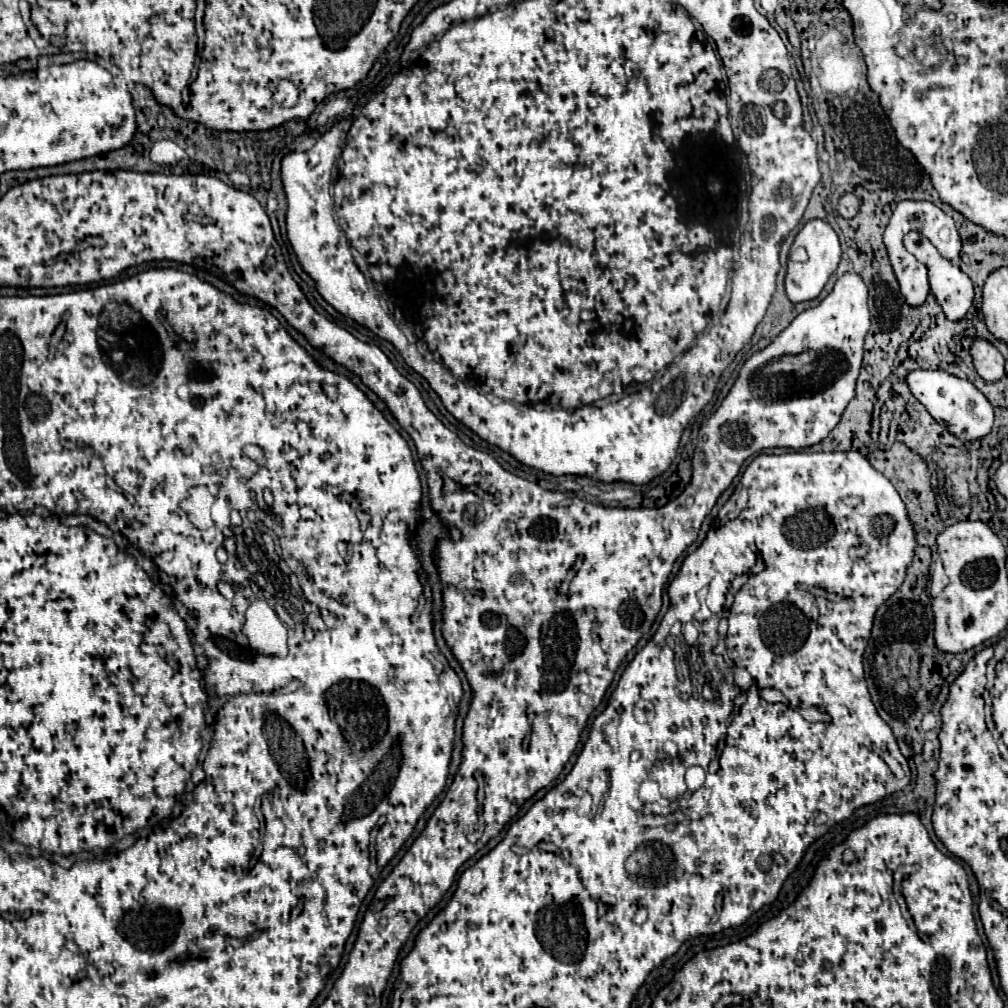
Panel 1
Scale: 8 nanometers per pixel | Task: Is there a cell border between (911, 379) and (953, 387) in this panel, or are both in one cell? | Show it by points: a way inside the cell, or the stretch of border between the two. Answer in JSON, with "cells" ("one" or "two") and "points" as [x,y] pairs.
{"cells":"one","points":[[948,385]]}

